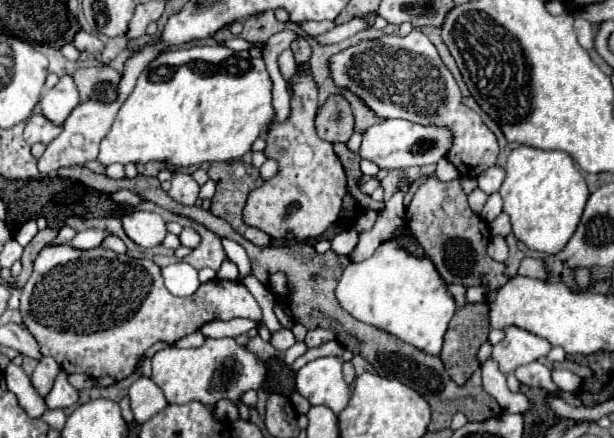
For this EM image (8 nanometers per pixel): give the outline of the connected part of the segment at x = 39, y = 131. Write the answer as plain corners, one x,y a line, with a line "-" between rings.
35,113
27,121
23,137
25,137
27,145
33,145
33,143
45,143
47,145
59,135
59,131
61,131
61,127
55,127
49,119
43,119
41,113

